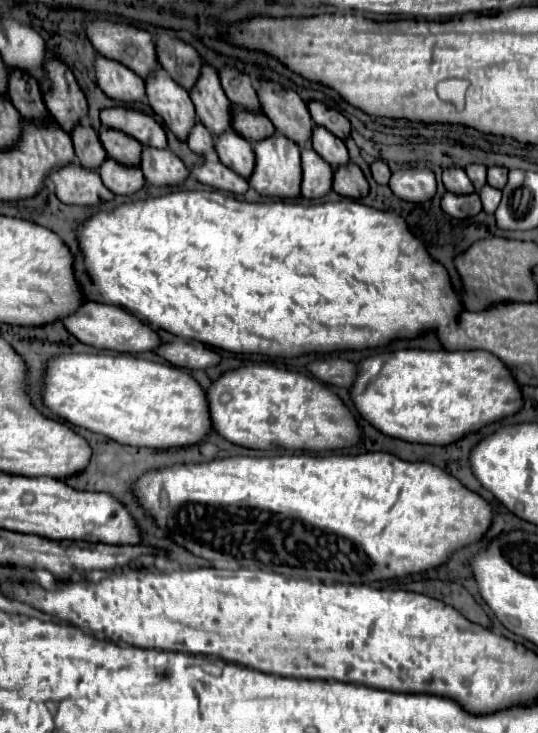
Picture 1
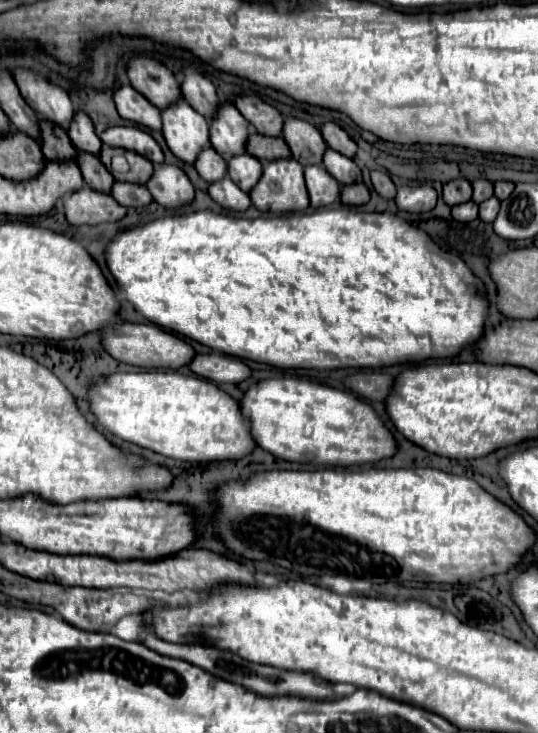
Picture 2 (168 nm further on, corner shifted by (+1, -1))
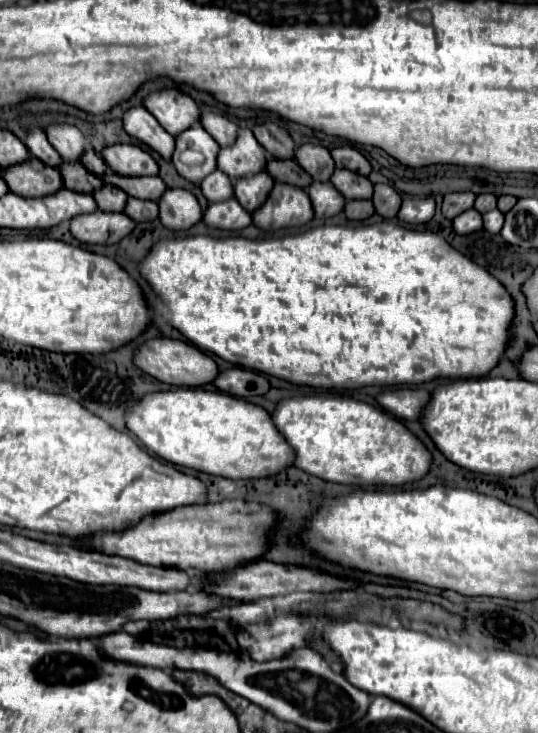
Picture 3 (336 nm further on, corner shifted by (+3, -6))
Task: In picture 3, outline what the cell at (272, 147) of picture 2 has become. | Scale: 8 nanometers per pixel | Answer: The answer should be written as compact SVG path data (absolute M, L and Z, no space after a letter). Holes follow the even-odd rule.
M270 158L266 162L266 172L272 174L272 178L286 182L286 184L294 184L300 188L308 188L312 182L312 176L306 174L294 160L276 160Z

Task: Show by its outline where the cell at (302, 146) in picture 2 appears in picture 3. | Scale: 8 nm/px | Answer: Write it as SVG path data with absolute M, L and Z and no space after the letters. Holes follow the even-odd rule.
M302 144L294 152L294 160L318 182L328 182L334 172L334 160L330 152L320 144Z

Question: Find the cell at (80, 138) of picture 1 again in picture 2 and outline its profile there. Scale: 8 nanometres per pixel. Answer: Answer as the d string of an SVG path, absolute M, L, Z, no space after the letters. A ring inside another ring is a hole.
M80 153L78 167L80 167L82 177L90 189L94 189L98 193L110 193L110 189L114 185L114 177L108 173L108 169L100 163L100 159L96 155Z

